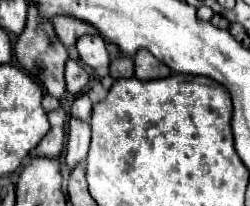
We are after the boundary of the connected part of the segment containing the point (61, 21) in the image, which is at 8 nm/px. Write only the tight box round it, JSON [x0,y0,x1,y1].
[52,16,98,48]

